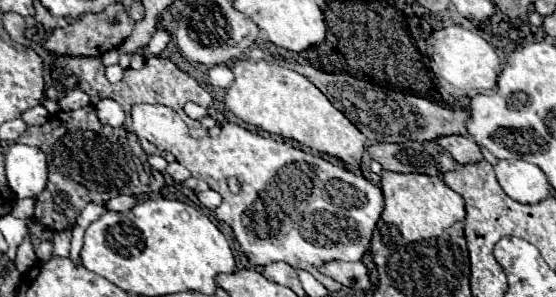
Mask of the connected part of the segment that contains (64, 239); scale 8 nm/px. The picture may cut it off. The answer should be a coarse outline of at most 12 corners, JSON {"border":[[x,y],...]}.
{"border":[[54,232],[54,254],[68,258],[72,232]]}

